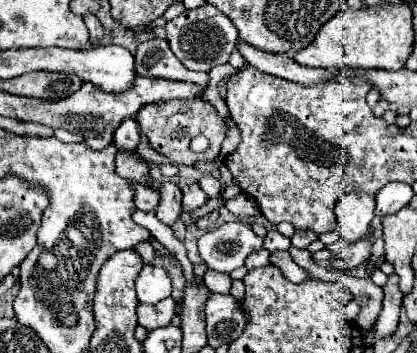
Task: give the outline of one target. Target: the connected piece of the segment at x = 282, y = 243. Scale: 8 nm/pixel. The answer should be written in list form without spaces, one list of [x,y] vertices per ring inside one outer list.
[[[276,229],[268,231],[268,235],[264,237],[264,249],[274,253],[274,251],[282,251],[282,249],[288,249],[290,247],[290,239],[280,235]]]

